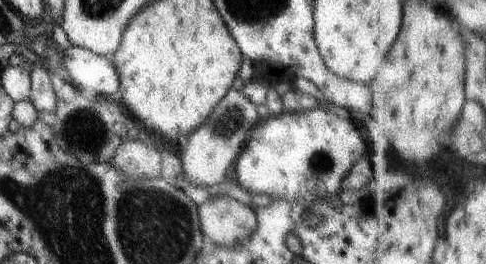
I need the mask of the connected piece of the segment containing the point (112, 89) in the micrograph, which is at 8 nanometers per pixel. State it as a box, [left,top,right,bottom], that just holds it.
[63,46,121,103]

